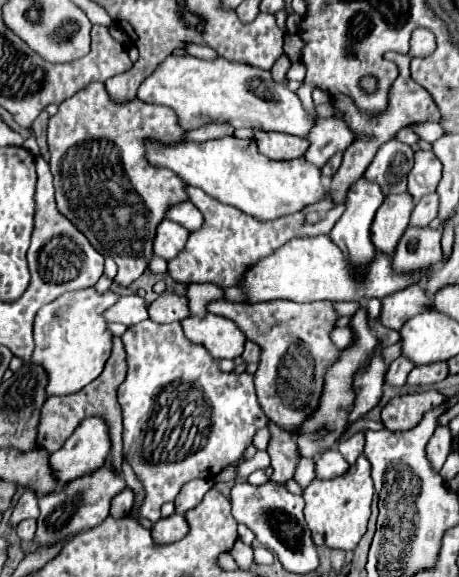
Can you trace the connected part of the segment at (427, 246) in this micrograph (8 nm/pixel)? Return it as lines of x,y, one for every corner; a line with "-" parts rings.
409,226
401,236
395,256
393,270
397,272
417,272
425,270
443,260
441,252
441,232
429,226
413,228

